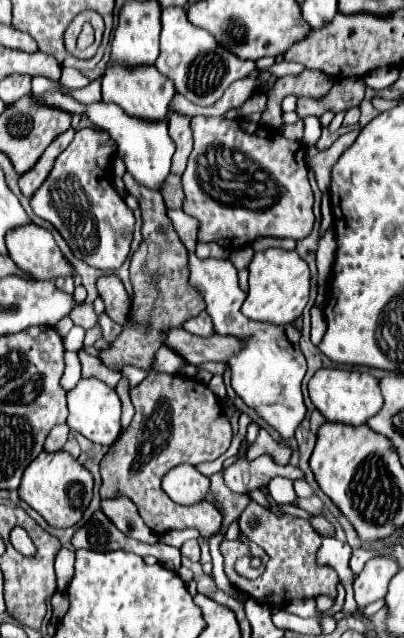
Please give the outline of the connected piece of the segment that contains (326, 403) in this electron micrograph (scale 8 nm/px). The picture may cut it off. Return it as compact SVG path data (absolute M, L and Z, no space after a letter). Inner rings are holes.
M320 369L308 383L310 399L316 405L316 409L334 423L346 423L352 427L366 425L370 417L374 417L382 405L384 397L380 393L378 381L370 373L360 371L344 371L344 369Z

